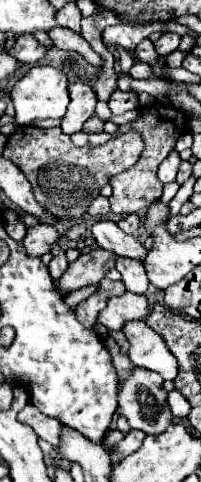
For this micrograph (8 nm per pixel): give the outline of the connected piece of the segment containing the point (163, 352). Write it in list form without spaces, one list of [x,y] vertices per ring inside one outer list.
[[[130,321],[126,329],[122,329],[126,339],[130,341],[130,361],[138,367],[146,367],[158,371],[164,379],[174,379],[178,373],[176,357],[166,347],[166,341],[150,329],[144,321]]]

